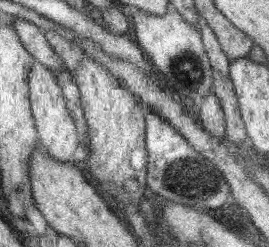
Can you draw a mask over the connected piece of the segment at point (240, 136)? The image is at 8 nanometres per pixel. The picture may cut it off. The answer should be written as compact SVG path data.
M215 70L215 88L213 92L221 98L223 110L225 110L225 120L227 120L227 140L231 144L241 144L245 140L245 124L241 120L241 106L239 106L239 96L233 80L229 76L223 76L221 72Z

